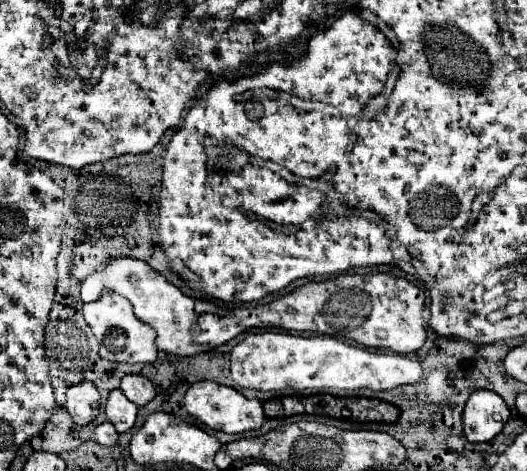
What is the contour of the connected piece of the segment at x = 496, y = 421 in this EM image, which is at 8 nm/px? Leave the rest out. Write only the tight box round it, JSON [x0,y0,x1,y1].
[464,390,510,442]

